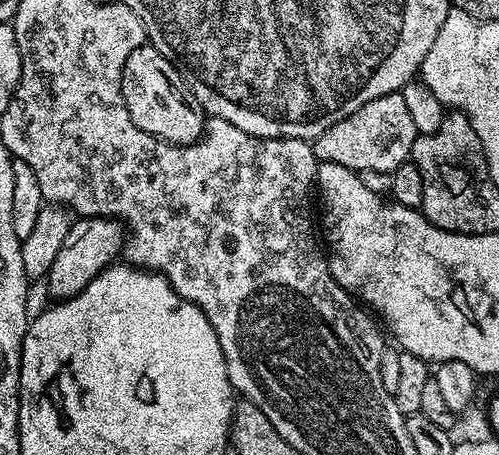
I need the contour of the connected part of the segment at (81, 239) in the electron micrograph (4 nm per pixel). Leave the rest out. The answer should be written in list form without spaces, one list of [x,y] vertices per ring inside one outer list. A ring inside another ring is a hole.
[[[76,217],[45,277],[52,299],[62,300],[80,294],[98,274],[122,255],[124,241],[125,227],[118,218]]]

